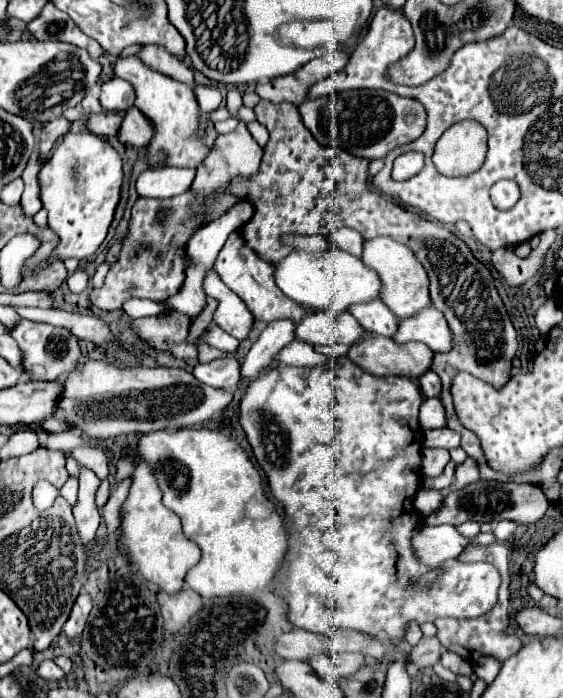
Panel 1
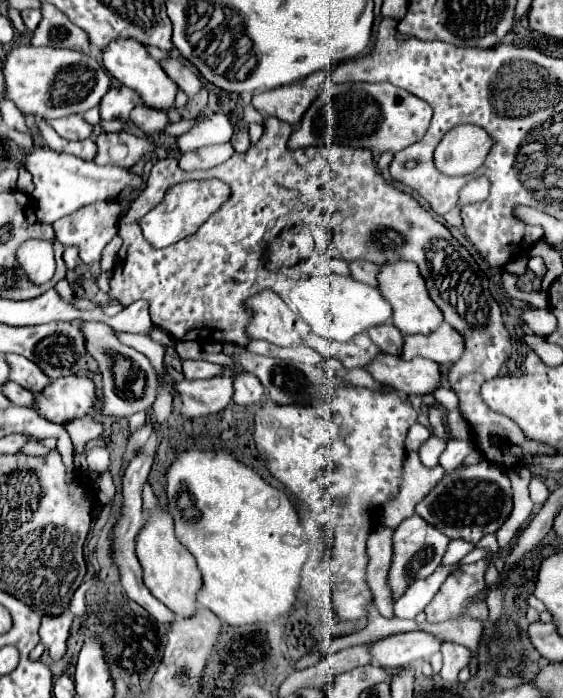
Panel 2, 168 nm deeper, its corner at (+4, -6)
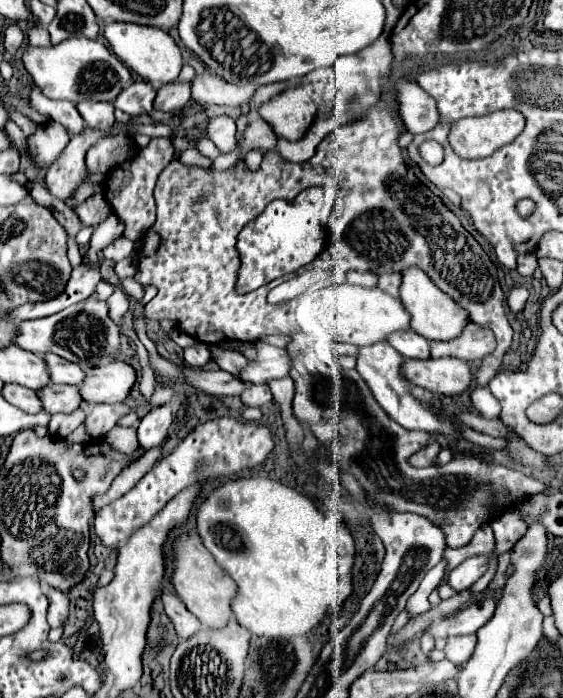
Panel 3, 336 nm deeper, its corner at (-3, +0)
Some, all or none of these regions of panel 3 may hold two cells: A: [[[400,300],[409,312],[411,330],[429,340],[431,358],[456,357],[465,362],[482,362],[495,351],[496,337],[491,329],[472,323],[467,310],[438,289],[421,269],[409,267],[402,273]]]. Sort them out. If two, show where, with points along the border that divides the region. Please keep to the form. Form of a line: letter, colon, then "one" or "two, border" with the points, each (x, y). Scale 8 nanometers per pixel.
A: two, border (471, 322), (454, 338), (429, 341)

